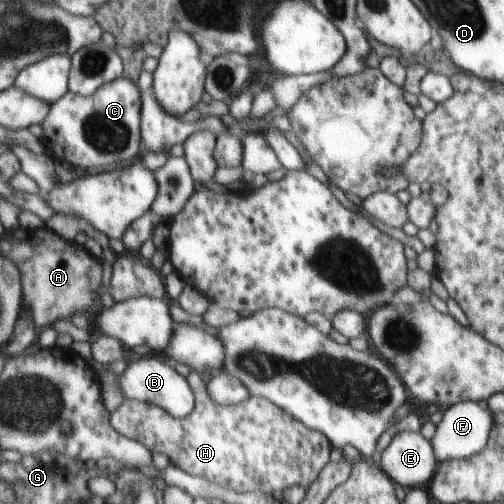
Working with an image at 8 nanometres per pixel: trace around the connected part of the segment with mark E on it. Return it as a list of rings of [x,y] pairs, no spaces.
[[[396,431],[387,446],[380,450],[379,466],[387,478],[401,488],[419,488],[435,473],[435,456],[431,444],[417,432]]]

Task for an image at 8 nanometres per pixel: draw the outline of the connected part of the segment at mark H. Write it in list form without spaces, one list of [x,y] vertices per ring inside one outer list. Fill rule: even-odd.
[[[190,370],[185,380],[194,396],[192,411],[187,416],[177,418],[163,410],[162,407],[127,399],[111,411],[110,425],[119,434],[146,446],[151,453],[165,454],[169,464],[183,470],[185,474],[205,478],[209,482],[226,486],[234,492],[262,491],[272,493],[277,490],[282,491],[290,486],[301,486],[306,489],[317,478],[319,468],[325,466],[327,456],[329,456],[330,442],[327,442],[327,438],[321,432],[309,430],[301,422],[297,422],[295,418],[287,414],[287,411],[281,410],[273,402],[268,403],[265,399],[250,398],[236,404],[215,404],[207,396],[206,384],[198,372]]]

